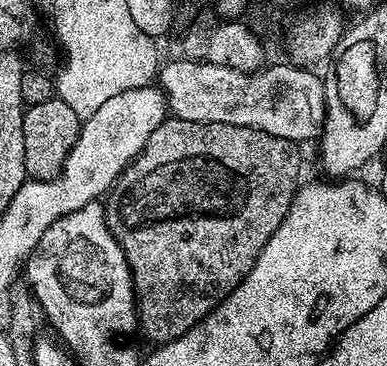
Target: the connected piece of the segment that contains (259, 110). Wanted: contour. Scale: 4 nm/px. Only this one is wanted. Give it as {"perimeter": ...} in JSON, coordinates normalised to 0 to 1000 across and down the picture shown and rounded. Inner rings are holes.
{"perimeter":[[[465,161],[468,167],[442,167],[419,180],[408,191],[406,232],[424,265],[432,270],[434,301],[450,317],[465,320],[470,331],[506,331],[509,336],[602,336],[623,347],[654,347],[664,358],[695,358],[695,369],[716,369],[726,380],[747,380],[765,391],[804,377],[822,377],[835,358],[835,328],[845,320],[845,273],[840,270],[840,249],[835,246],[837,213],[822,210],[822,197],[798,189],[775,189],[749,172],[734,178],[711,178],[703,189],[682,186],[677,194],[654,199],[625,199],[602,191],[589,180],[543,178],[537,172],[517,172],[486,161]]]}

